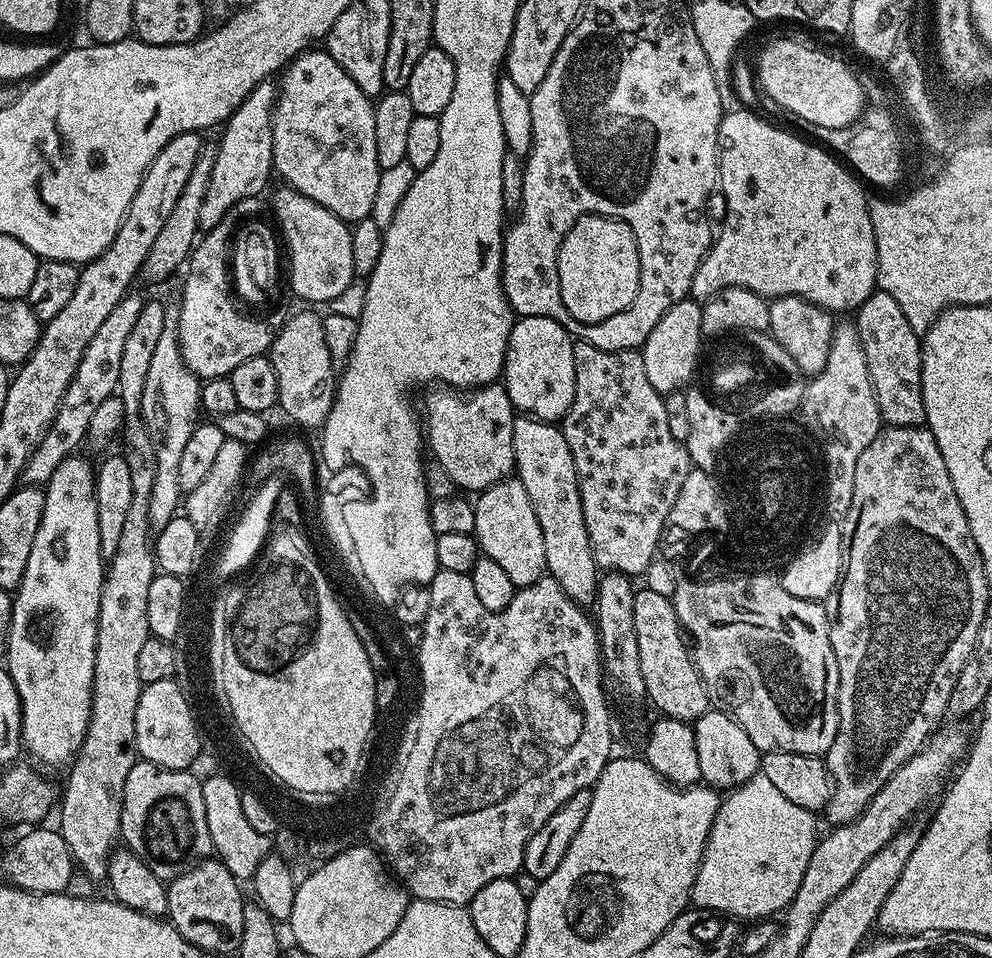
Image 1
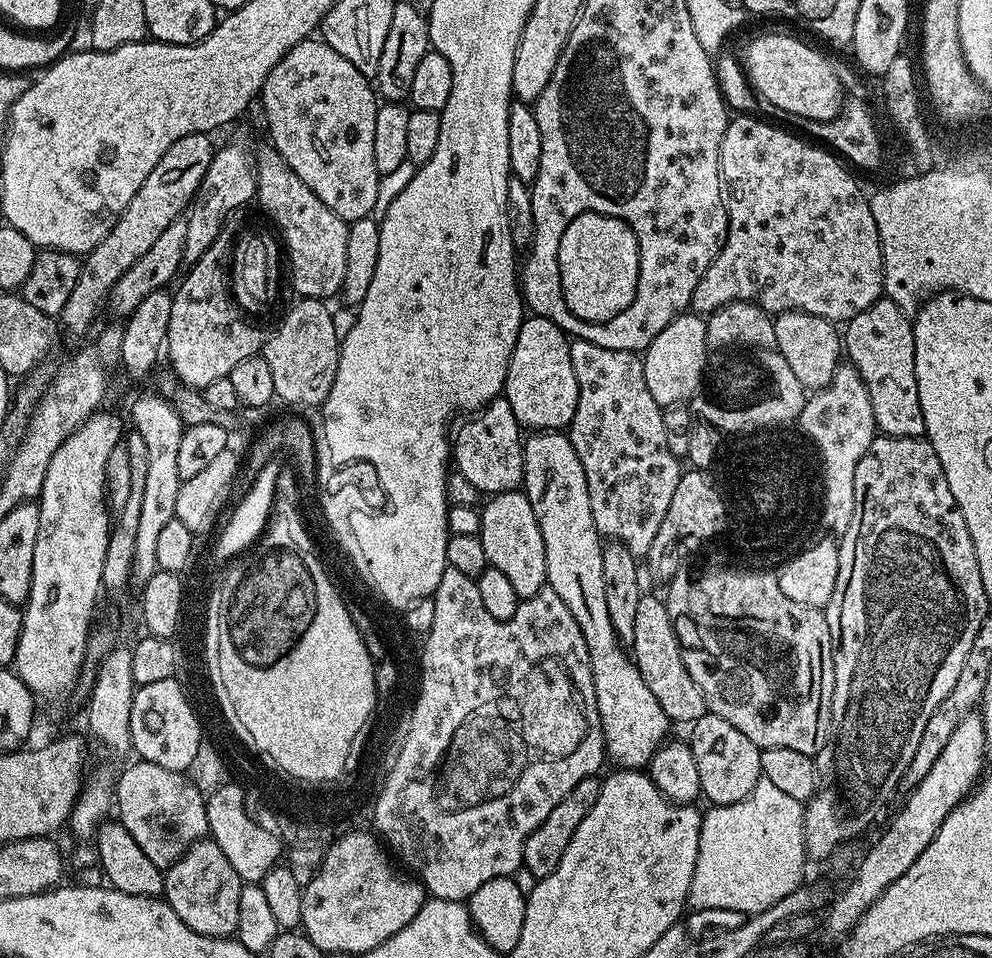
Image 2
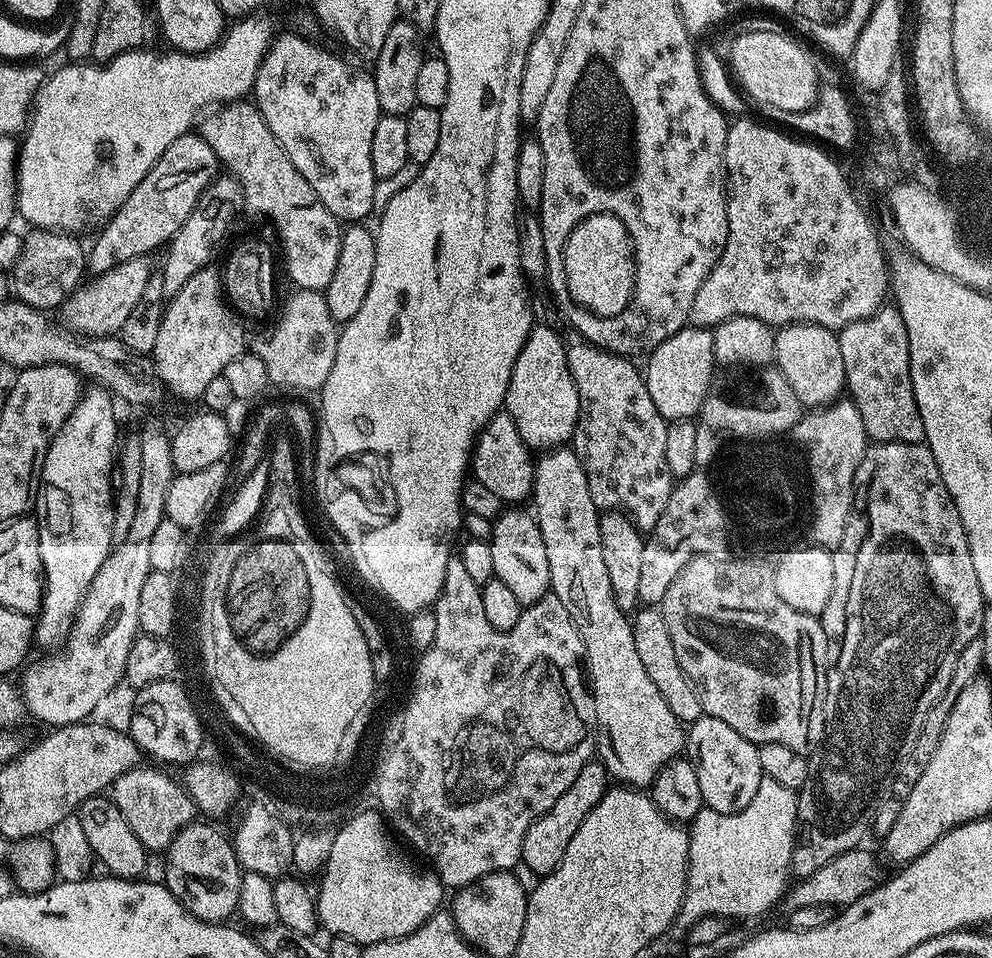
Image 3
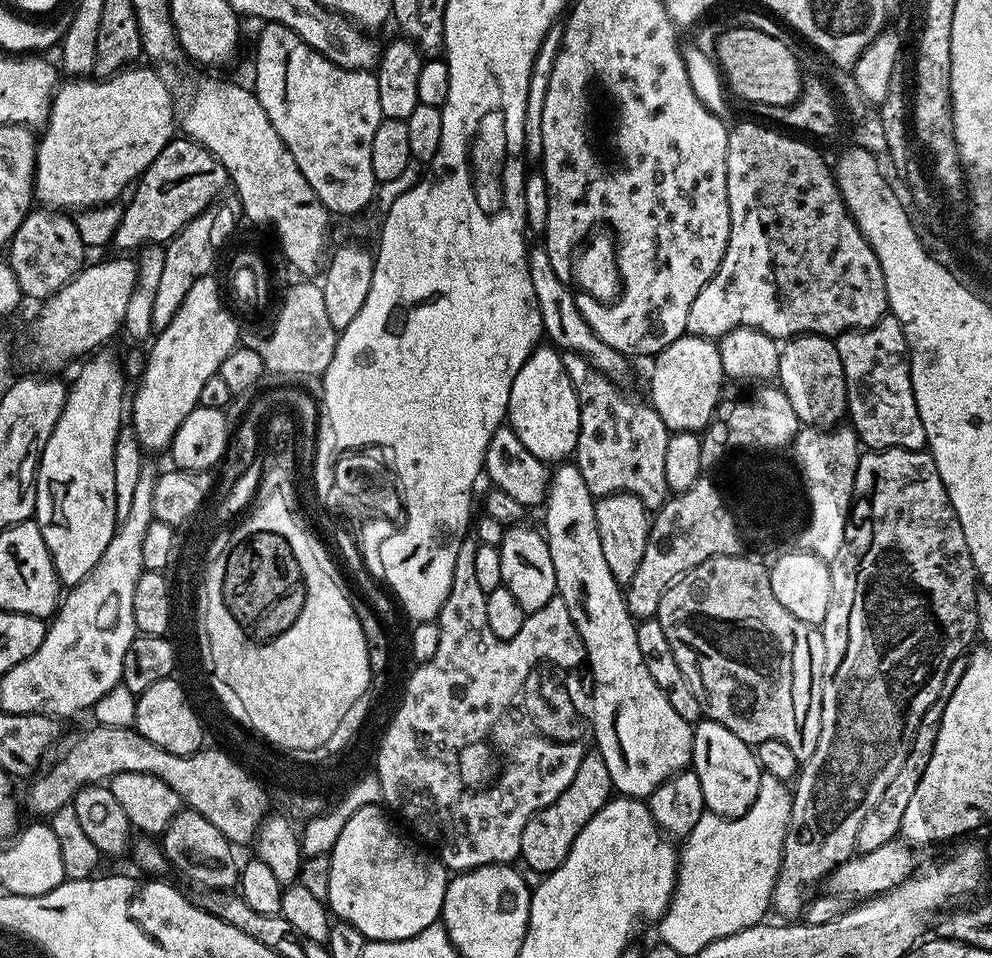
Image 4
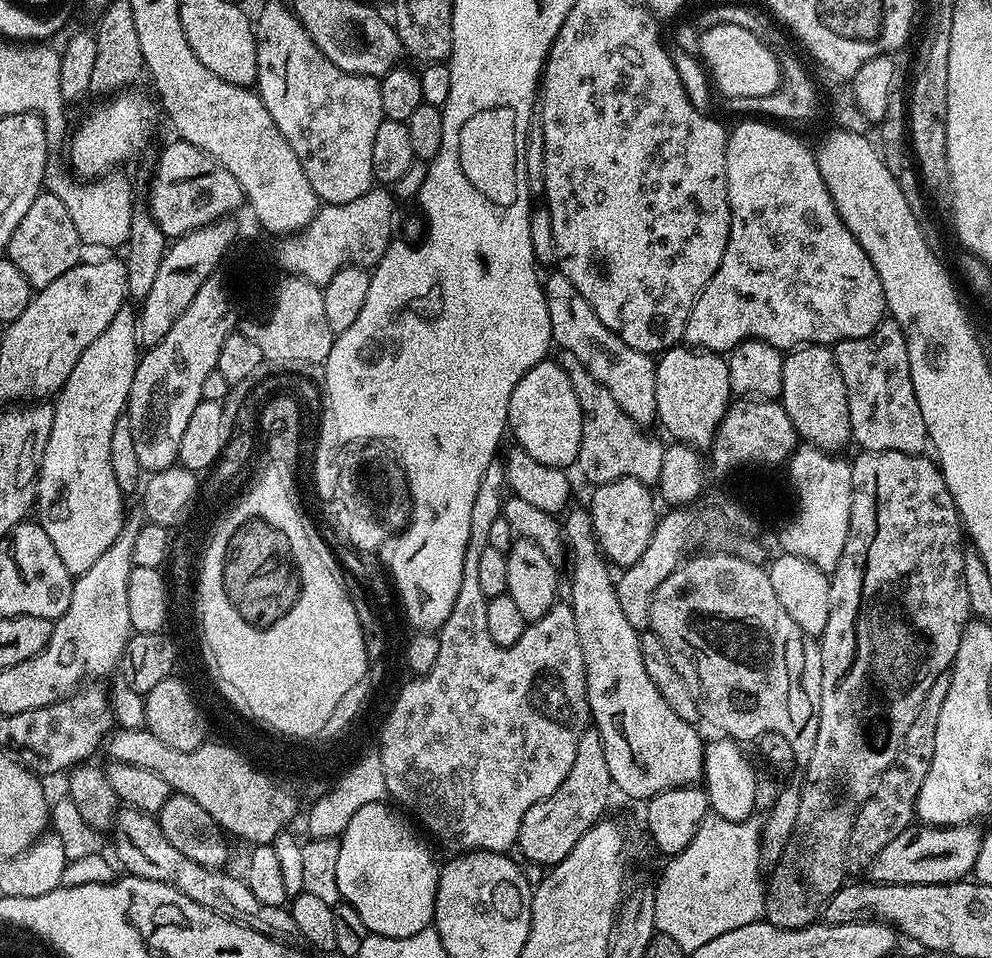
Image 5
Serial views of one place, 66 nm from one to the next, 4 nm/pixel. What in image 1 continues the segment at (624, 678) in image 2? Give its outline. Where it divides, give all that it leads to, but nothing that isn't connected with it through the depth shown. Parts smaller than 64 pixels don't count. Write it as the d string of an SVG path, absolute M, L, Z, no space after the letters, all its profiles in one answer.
M517 415L514 422L515 475L530 494L530 506L538 514L542 538L546 542L546 572L553 576L581 606L588 606L596 599L598 569L590 550L586 534L586 518L582 518L582 494L570 446L566 446L563 431L555 423L535 420L533 416Z

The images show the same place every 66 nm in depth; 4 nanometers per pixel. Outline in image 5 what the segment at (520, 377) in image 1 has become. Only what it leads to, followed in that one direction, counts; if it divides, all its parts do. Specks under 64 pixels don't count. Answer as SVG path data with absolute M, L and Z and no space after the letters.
M545 358L542 363L535 364L530 370L526 370L526 374L522 374L518 386L514 386L514 390L510 394L508 428L510 436L516 439L513 441L519 448L526 450L526 454L530 454L530 458L534 458L534 462L542 462L546 466L565 470L571 469L576 464L578 450L582 446L583 425L584 411L580 409L580 399L576 397L574 386L566 374L566 370L562 370L560 363L555 359Z

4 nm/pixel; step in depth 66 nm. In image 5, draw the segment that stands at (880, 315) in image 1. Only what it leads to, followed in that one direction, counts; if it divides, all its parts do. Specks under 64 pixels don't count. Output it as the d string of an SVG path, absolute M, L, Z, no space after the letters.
M886 318L873 332L862 338L840 340L832 348L832 353L842 374L842 382L846 382L852 440L857 444L857 449L866 452L921 455L930 444L928 427L926 422L922 422L922 409L918 406L918 398L914 394L914 382L910 378L910 354L906 350L904 331L898 326L898 322Z

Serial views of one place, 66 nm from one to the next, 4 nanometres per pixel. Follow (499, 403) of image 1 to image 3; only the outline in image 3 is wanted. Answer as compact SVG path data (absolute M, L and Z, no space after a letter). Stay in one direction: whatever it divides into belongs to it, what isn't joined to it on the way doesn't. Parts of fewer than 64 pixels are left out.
M501 410L496 413L494 418L490 418L488 425L477 436L476 447L470 453L470 472L475 480L482 482L482 486L486 486L486 490L492 491L493 494L498 494L498 498L509 505L519 505L531 497L534 474L536 473L534 456L523 438L518 434L518 430L514 426L514 418L510 418L507 410Z

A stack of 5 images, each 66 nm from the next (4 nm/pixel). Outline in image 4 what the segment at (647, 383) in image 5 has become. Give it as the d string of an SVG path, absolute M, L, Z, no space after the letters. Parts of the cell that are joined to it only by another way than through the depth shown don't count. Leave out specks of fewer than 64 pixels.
M532 246L528 250L528 265L530 266L530 282L534 282L534 294L540 303L540 313L544 323L544 336L547 337L557 349L577 352L586 357L603 376L617 382L624 382L628 376L629 357L623 356L618 350L606 346L594 330L590 330L588 323L584 321L584 315L580 312L578 300L572 297L569 285L560 279L560 273L553 268L548 250L543 246Z

